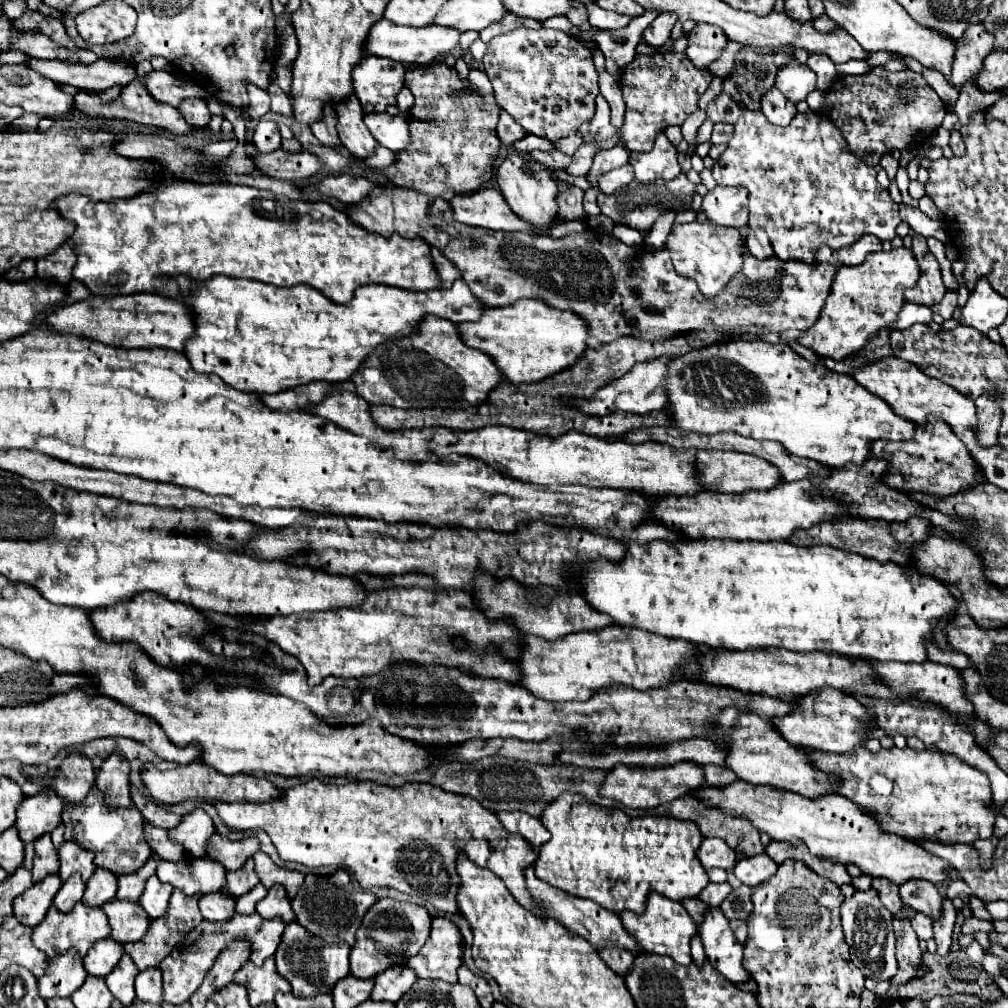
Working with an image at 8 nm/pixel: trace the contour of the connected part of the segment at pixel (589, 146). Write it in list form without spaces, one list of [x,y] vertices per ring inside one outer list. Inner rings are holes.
[[[593,142],[581,144],[577,148],[577,152],[573,154],[571,164],[565,166],[565,172],[571,174],[571,176],[587,176],[587,170],[591,168],[591,162],[593,162],[595,154],[597,154],[597,148],[595,148]]]

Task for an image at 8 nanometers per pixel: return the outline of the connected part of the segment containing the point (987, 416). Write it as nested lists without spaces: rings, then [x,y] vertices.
[[[987,394],[975,398],[977,406],[977,438],[979,446],[995,446],[997,444],[997,428],[1001,424],[999,398],[989,398]]]

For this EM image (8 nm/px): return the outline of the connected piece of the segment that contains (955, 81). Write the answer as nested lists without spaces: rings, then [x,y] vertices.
[[[983,24],[967,26],[965,34],[955,46],[955,64],[951,64],[951,78],[947,80],[953,88],[961,88],[971,80],[983,66],[985,56],[993,50],[993,36],[985,32]]]

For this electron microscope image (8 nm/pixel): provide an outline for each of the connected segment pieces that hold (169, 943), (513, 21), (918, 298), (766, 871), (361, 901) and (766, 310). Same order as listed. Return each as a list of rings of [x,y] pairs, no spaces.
[[[173,890],[171,900],[169,900],[169,910],[167,910],[167,914],[163,914],[163,918],[151,920],[151,926],[149,926],[147,934],[145,934],[141,940],[137,940],[137,942],[127,942],[127,944],[125,944],[125,952],[131,956],[131,960],[135,962],[135,966],[137,966],[139,970],[147,970],[147,968],[151,968],[151,966],[159,966],[159,962],[161,962],[195,926],[201,924],[203,916],[201,916],[201,912],[199,912],[197,902],[199,902],[199,896],[197,896],[197,894],[187,896],[187,894],[183,894],[181,890]]]
[[[505,14],[499,22],[495,22],[495,26],[487,26],[491,30],[491,34],[505,34],[517,26],[525,26],[525,28],[541,28],[539,22],[531,20],[531,18],[521,18],[521,16],[515,16],[515,14]]]
[[[913,236],[913,248],[911,250],[915,250],[915,258],[917,258],[919,270],[923,270],[923,274],[919,276],[919,282],[911,290],[907,290],[907,302],[933,306],[947,292],[947,288],[945,288],[945,284],[941,280],[939,262],[929,252],[923,236]]]
[[[767,854],[741,858],[733,868],[735,876],[747,886],[757,886],[767,882],[775,874],[775,870],[777,870],[777,864]]]
[[[339,870],[327,876],[307,874],[303,886],[293,898],[293,910],[297,914],[297,922],[313,936],[323,938],[325,942],[347,942],[353,946],[357,928],[361,926],[365,912],[375,904],[375,900],[377,898],[373,892],[361,892],[353,888],[351,882],[345,882],[345,870]]]
[[[381,186],[379,190],[371,190],[371,198],[365,198],[359,206],[349,206],[345,210],[349,218],[381,236],[391,236],[393,232],[415,238],[421,236],[427,244],[437,246],[463,274],[463,280],[483,302],[483,306],[509,306],[519,298],[539,298],[545,304],[571,310],[581,316],[587,326],[589,334],[593,334],[601,344],[609,344],[611,336],[637,336],[641,340],[665,340],[681,336],[695,328],[713,328],[719,336],[725,338],[747,338],[747,336],[761,336],[769,332],[785,332],[785,330],[807,330],[817,318],[819,312],[829,296],[829,288],[833,284],[833,276],[839,266],[853,266],[865,260],[869,252],[883,250],[881,240],[875,236],[863,236],[855,246],[831,250],[829,246],[821,246],[815,252],[815,262],[807,266],[805,262],[783,262],[777,256],[767,260],[757,260],[749,252],[745,252],[743,270],[739,278],[731,280],[731,286],[717,294],[715,298],[703,298],[697,283],[689,278],[675,274],[669,260],[669,250],[649,252],[643,248],[631,248],[613,238],[611,234],[603,234],[593,228],[585,228],[579,234],[569,234],[563,238],[551,238],[547,234],[525,234],[525,232],[495,232],[483,230],[477,226],[467,226],[455,222],[451,214],[449,202],[443,198],[431,198],[427,194],[419,194],[407,188],[393,188]]]

